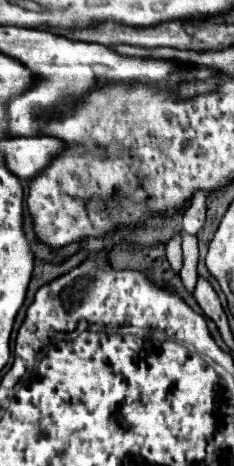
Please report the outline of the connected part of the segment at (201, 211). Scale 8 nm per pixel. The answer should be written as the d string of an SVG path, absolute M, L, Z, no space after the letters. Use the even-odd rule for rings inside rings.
M194 195L190 209L184 213L182 229L186 233L198 233L204 227L204 221L206 221L206 199L198 199Z

